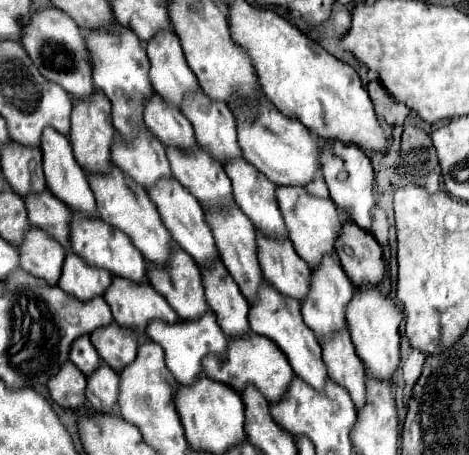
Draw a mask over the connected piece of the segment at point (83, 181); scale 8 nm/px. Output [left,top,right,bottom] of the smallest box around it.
[42,129,98,217]

